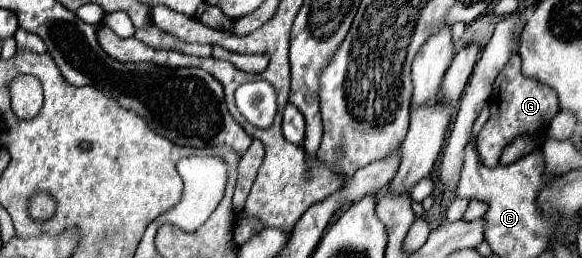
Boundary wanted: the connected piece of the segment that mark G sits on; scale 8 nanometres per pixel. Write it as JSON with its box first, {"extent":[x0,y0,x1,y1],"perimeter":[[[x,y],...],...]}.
{"extent":[478,54,560,168],"perimeter":[[[514,54],[510,58],[510,62],[500,70],[496,82],[494,82],[494,90],[490,96],[490,118],[484,124],[482,132],[478,134],[478,152],[484,158],[484,164],[494,168],[500,162],[500,154],[502,150],[518,136],[528,134],[534,136],[538,134],[542,128],[548,128],[550,120],[560,112],[560,104],[558,104],[558,96],[554,90],[550,90],[548,86],[536,82],[534,78],[526,78],[522,74],[520,68],[520,56]]]}

